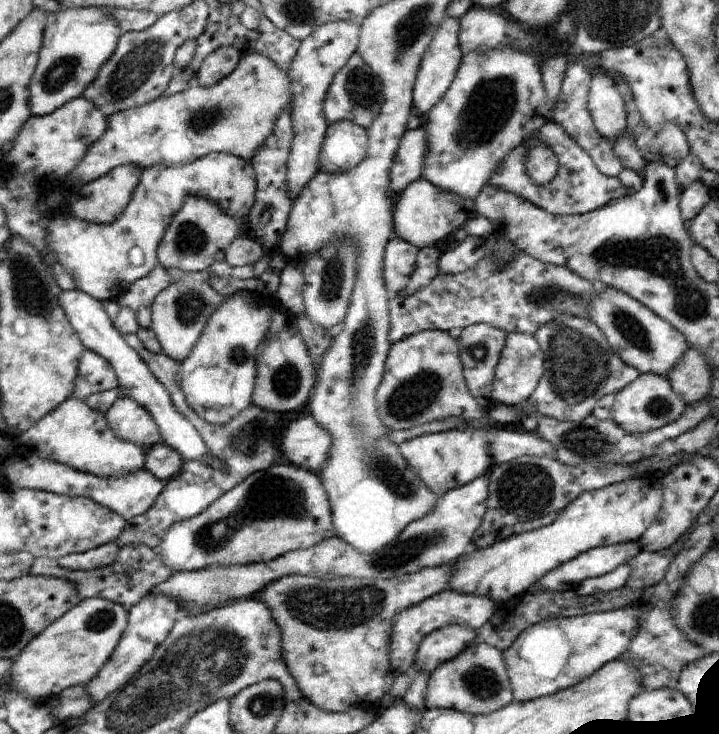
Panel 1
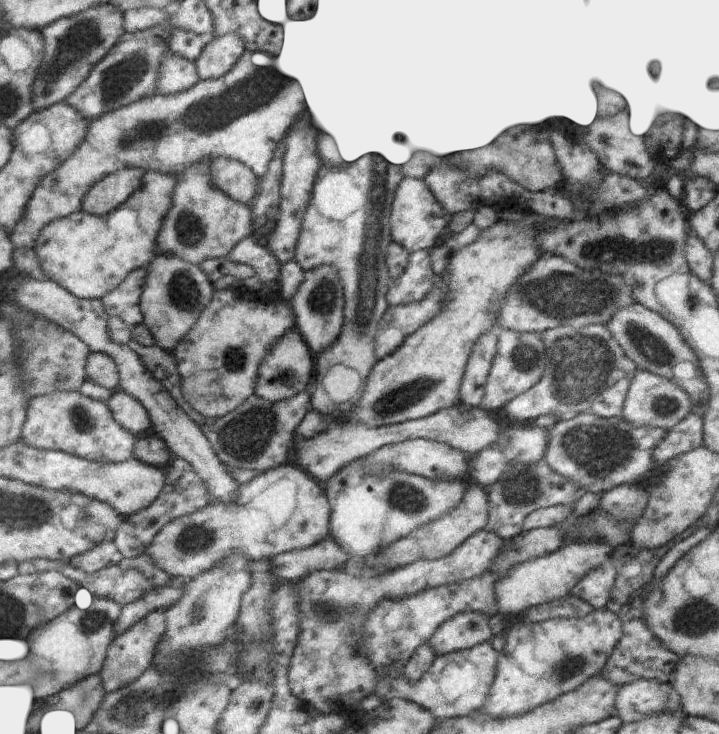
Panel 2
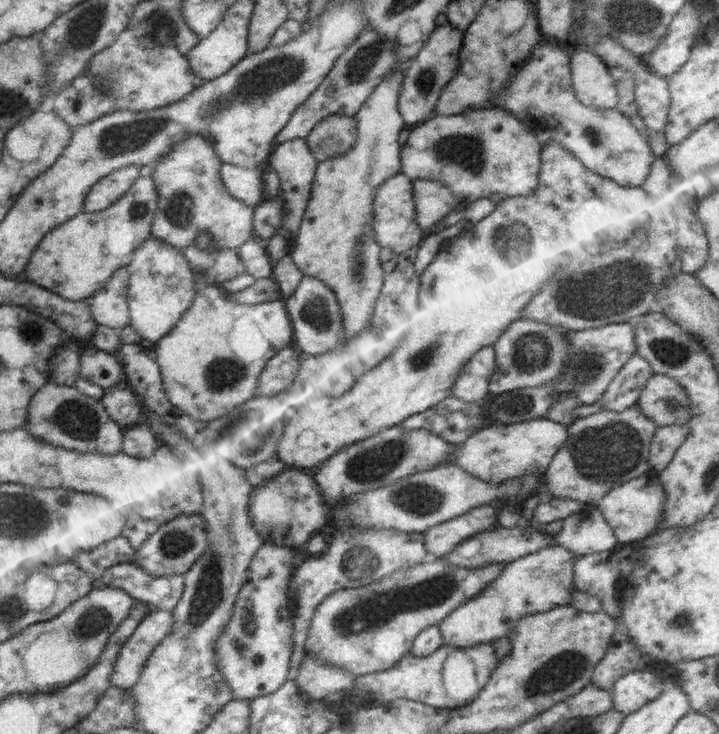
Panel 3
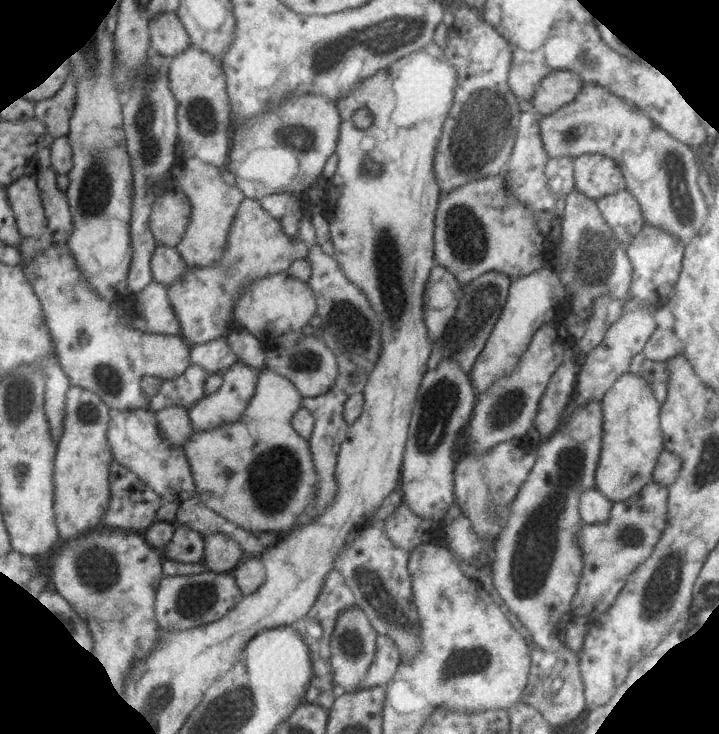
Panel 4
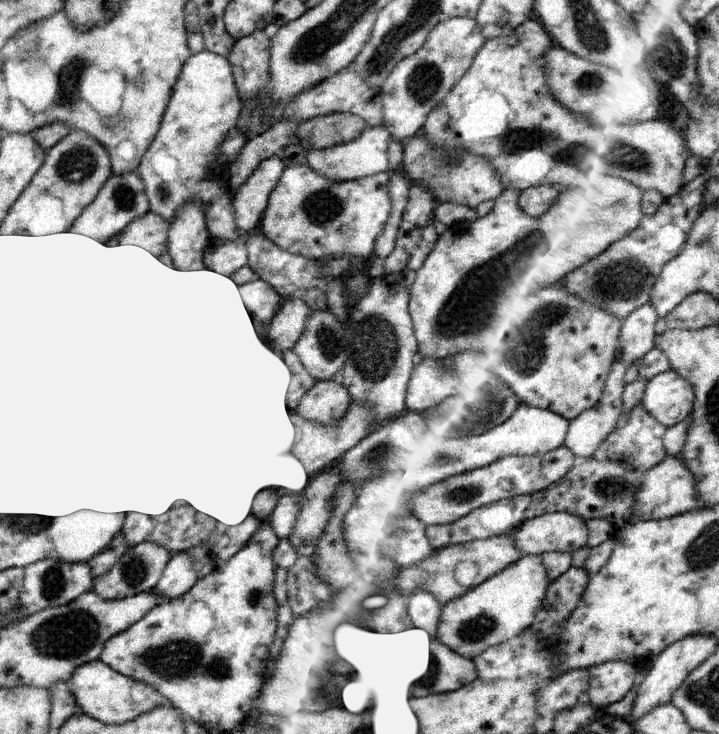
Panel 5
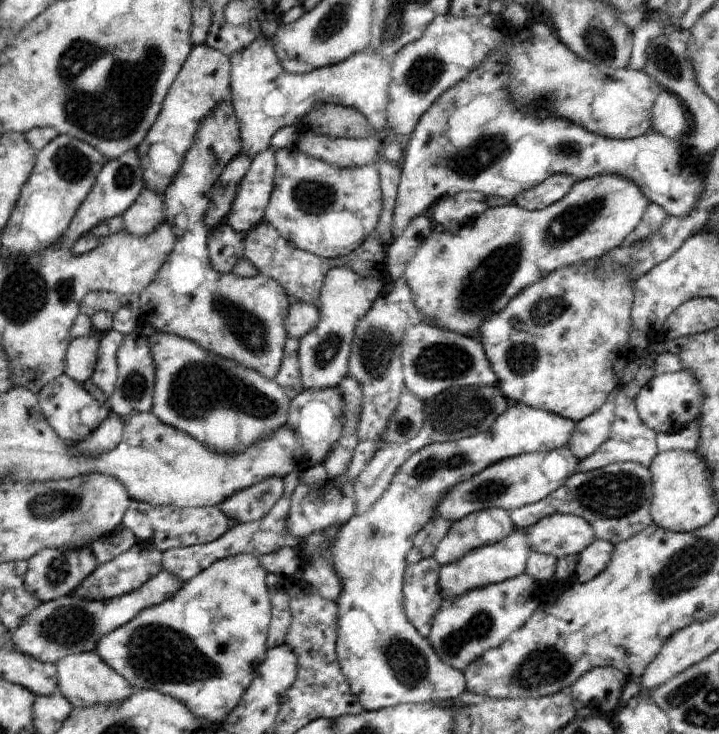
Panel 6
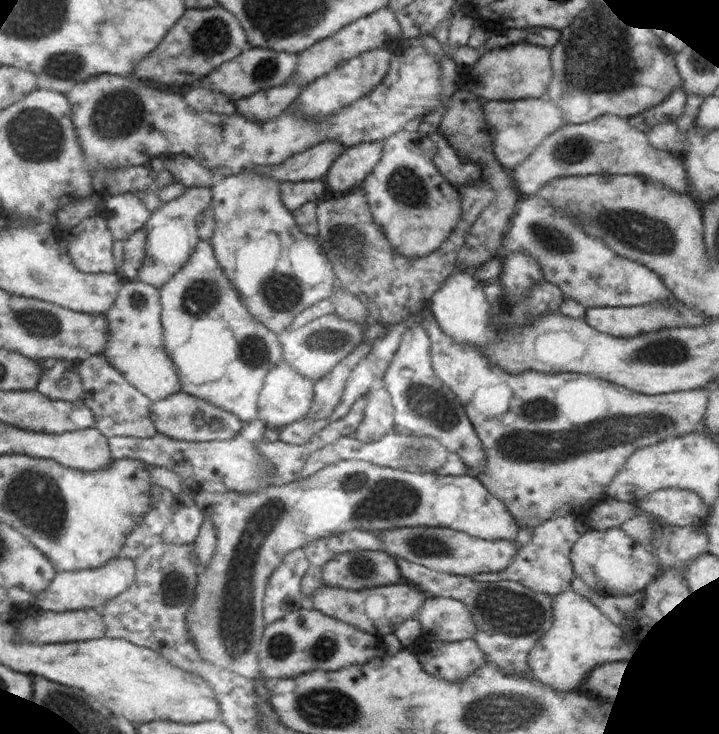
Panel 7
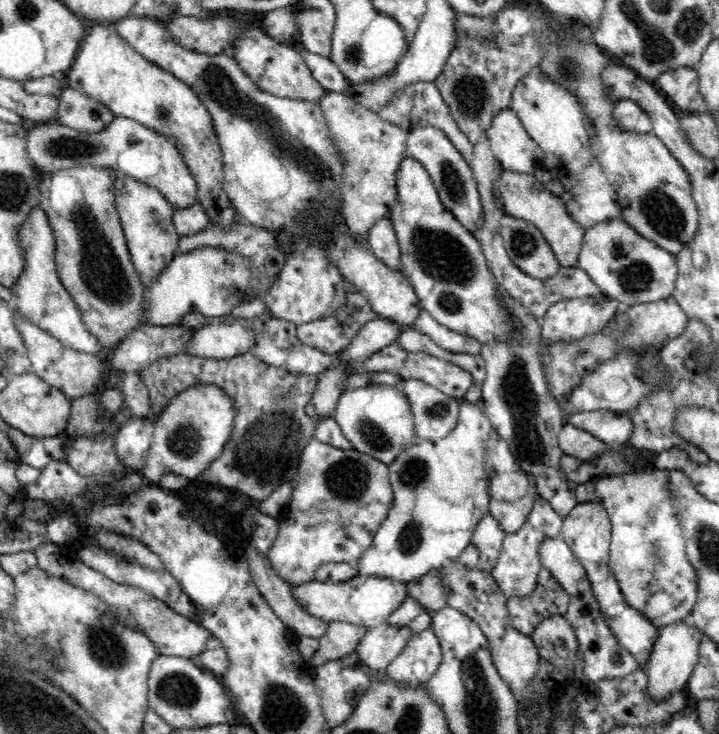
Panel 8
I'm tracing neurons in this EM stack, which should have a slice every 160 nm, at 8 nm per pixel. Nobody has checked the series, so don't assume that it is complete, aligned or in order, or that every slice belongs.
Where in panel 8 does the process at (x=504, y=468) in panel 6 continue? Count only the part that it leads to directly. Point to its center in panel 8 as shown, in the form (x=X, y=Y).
(x=454, y=178)

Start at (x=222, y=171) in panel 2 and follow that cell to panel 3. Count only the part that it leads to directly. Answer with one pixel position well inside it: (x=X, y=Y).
(x=246, y=184)

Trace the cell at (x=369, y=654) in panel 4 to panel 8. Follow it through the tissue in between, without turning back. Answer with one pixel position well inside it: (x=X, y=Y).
(x=606, y=658)

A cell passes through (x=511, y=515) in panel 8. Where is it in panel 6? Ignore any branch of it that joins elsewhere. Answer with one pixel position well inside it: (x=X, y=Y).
(x=247, y=506)

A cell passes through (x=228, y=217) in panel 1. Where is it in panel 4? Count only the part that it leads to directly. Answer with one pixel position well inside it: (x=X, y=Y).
(x=96, y=343)

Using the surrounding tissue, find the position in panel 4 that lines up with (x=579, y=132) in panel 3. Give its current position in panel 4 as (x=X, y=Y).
(x=346, y=41)

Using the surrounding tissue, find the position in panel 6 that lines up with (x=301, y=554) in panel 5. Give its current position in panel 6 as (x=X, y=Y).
(x=304, y=549)

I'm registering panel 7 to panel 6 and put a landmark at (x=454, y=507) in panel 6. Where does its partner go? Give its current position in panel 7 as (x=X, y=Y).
(x=365, y=536)

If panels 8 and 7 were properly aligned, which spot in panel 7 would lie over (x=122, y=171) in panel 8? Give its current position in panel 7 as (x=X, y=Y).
(x=658, y=289)

